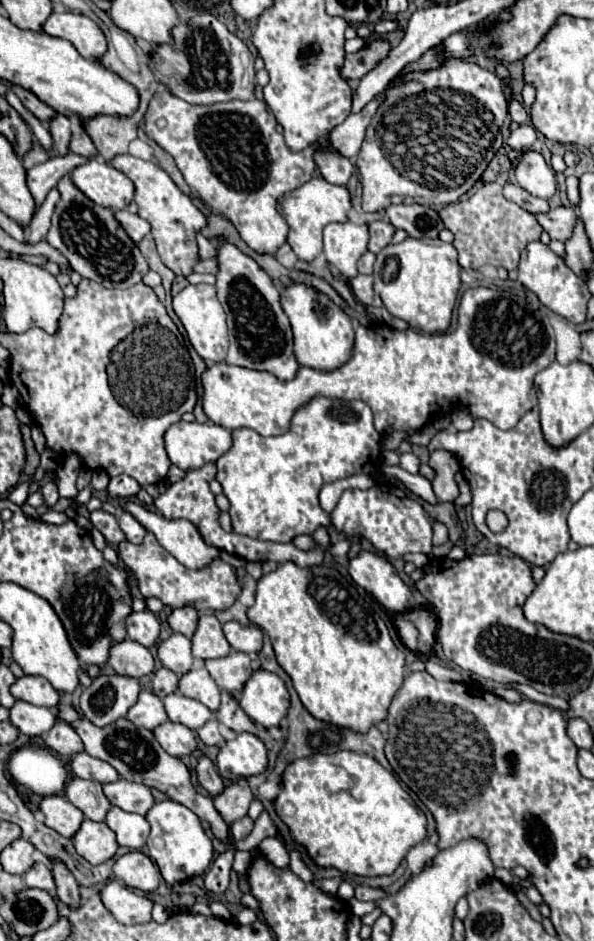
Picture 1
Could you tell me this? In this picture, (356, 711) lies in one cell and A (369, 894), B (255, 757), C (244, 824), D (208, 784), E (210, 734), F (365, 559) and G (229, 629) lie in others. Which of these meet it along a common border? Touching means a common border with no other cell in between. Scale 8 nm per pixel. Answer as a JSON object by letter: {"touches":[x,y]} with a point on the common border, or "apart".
{"A":"apart","B":"apart","C":"apart","D":"apart","E":"apart","F":{"touches":[355,582]},"G":{"touches":[257,626]}}

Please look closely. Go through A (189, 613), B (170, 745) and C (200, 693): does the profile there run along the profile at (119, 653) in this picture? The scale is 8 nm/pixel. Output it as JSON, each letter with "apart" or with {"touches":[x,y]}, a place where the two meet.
{"A":"apart","B":"apart","C":"apart"}

